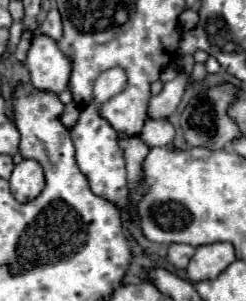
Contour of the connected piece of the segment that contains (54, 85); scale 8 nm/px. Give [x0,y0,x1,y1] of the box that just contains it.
[25,33,71,93]

